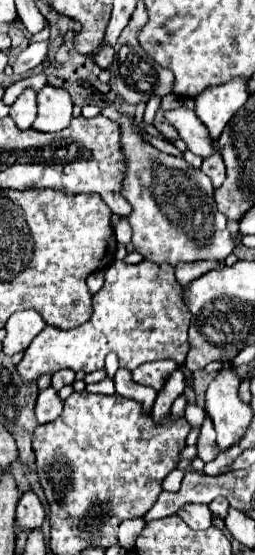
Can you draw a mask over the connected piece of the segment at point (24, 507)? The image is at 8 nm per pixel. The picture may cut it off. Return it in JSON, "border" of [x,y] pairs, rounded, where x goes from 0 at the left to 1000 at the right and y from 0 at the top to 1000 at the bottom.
{"border":[[[133,883],[94,886],[71,905],[71,915],[63,915],[63,948],[118,959],[118,955],[133,955],[133,948],[165,948],[173,930],[180,930],[180,919],[173,919],[173,908],[157,905],[149,890]]]}

